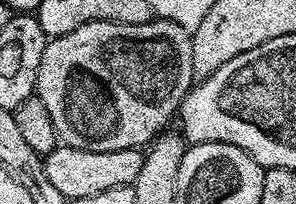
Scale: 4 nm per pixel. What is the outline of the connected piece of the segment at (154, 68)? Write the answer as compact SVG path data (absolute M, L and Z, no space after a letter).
M154 20L147 24L115 24L114 22L88 22L75 32L67 32L67 36L48 39L45 43L43 60L39 60L37 73L36 97L43 100L51 120L55 123L55 132L64 145L79 148L87 152L119 152L120 150L135 150L150 145L166 129L169 121L174 121L175 115L181 109L181 102L186 94L195 85L195 75L191 64L191 44L193 43L190 31L184 30L179 24Z

